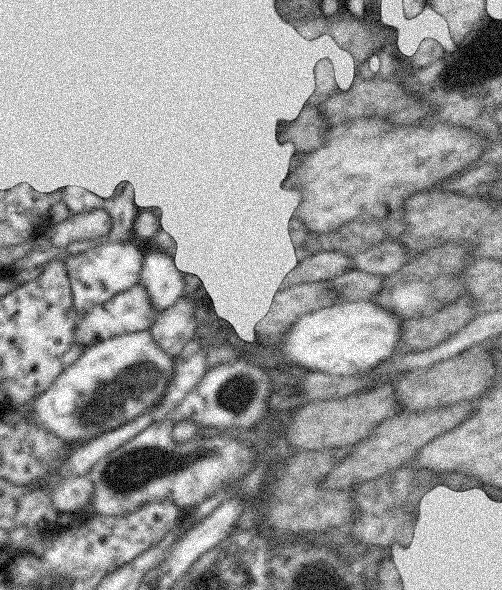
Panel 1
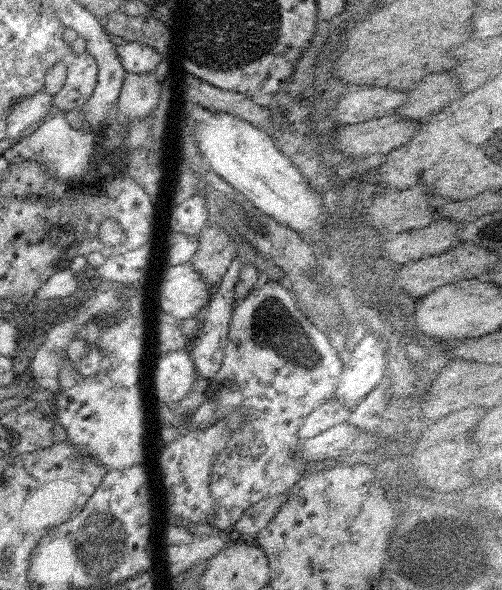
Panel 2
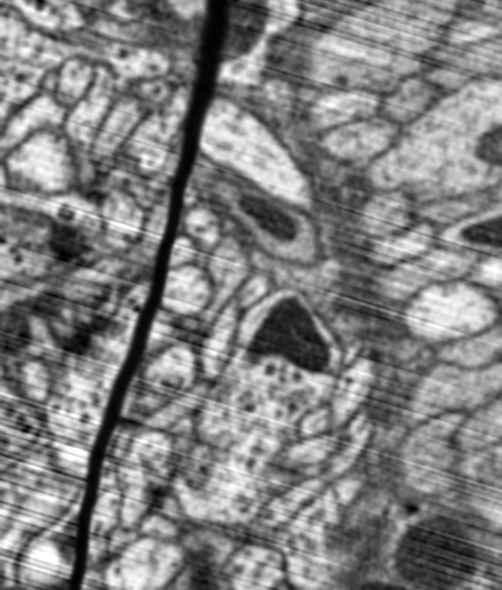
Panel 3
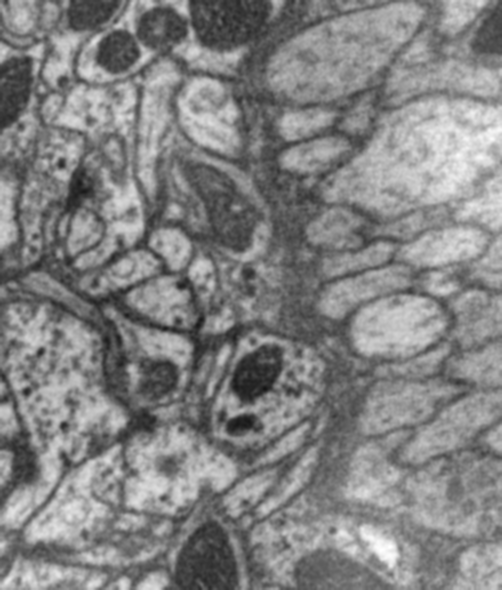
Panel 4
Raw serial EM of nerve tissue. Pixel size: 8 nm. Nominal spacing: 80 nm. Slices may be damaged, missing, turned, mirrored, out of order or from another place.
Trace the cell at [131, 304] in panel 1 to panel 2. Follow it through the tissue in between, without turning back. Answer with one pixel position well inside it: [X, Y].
[182, 292]

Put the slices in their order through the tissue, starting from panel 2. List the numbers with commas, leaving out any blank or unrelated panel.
2, 3, 4, 1

